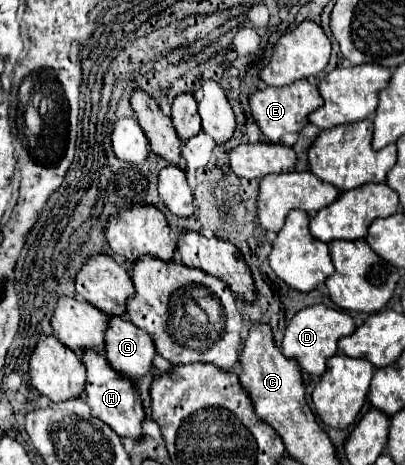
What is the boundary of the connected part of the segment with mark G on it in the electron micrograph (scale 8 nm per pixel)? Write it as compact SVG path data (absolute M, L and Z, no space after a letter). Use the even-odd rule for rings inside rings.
M113 315L105 331L105 357L115 371L135 381L151 369L155 357L153 339L133 325L127 315Z

